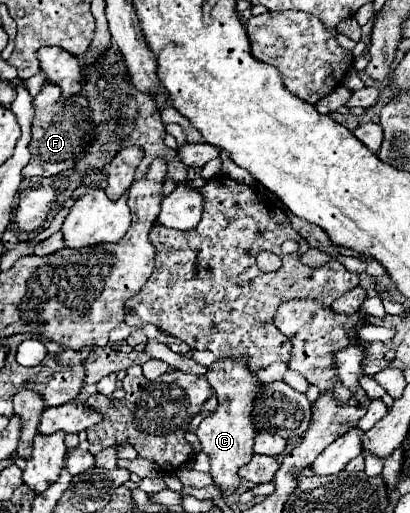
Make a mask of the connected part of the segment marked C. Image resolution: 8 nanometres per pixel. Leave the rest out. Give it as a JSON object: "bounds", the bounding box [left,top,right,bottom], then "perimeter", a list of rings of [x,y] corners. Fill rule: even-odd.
{"bounds":[197,360,259,496],"perimeter":[[[217,360],[209,366],[207,370],[207,380],[213,386],[217,398],[219,398],[219,406],[215,410],[213,416],[205,418],[199,428],[197,428],[197,438],[201,442],[201,450],[209,456],[209,464],[211,470],[209,474],[213,476],[213,484],[219,486],[223,496],[231,496],[239,484],[239,468],[249,464],[251,456],[253,456],[253,438],[255,438],[255,426],[253,426],[253,394],[257,394],[257,386],[259,380],[253,376],[253,372],[247,370],[245,360]]]}

